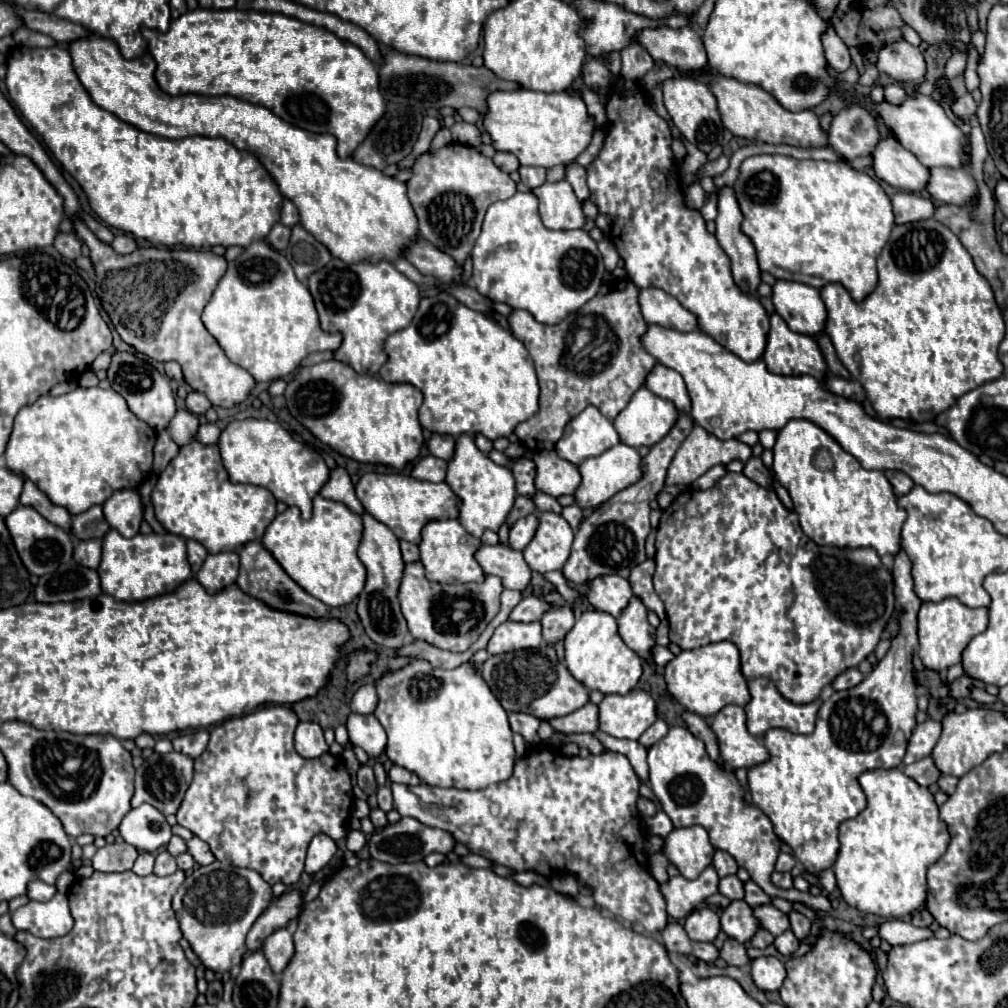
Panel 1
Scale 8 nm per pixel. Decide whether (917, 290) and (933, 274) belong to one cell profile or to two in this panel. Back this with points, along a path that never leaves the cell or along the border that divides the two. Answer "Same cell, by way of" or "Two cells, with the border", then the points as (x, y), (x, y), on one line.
Same cell, by way of (924, 282)

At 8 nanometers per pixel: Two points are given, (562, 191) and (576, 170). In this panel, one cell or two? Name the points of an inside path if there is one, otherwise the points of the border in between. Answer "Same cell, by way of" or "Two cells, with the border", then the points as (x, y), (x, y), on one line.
Two cells, with the border (564, 179), (568, 181), (570, 185), (572, 185), (576, 197), (582, 202)

